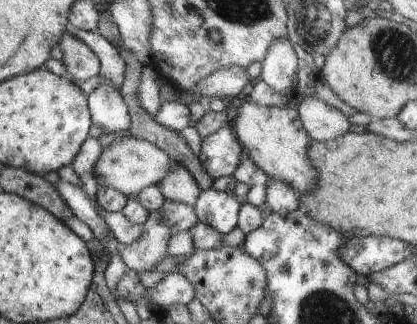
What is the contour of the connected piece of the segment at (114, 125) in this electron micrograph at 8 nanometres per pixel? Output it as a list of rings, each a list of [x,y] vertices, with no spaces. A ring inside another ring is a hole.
[[[101,75],[103,82],[87,95],[91,120],[107,134],[128,135],[131,116],[120,91],[116,91],[110,81]]]

